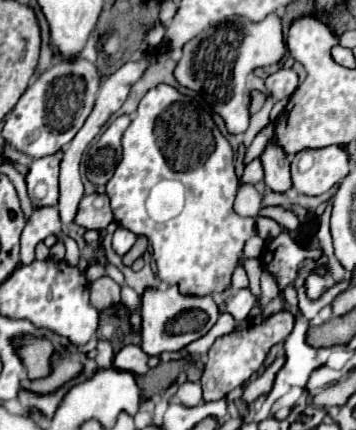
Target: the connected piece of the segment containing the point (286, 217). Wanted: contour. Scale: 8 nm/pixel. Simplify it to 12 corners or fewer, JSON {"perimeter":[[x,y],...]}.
{"perimeter":[[263,207],[259,217],[271,217],[287,231],[299,229],[297,215],[283,207]]}

